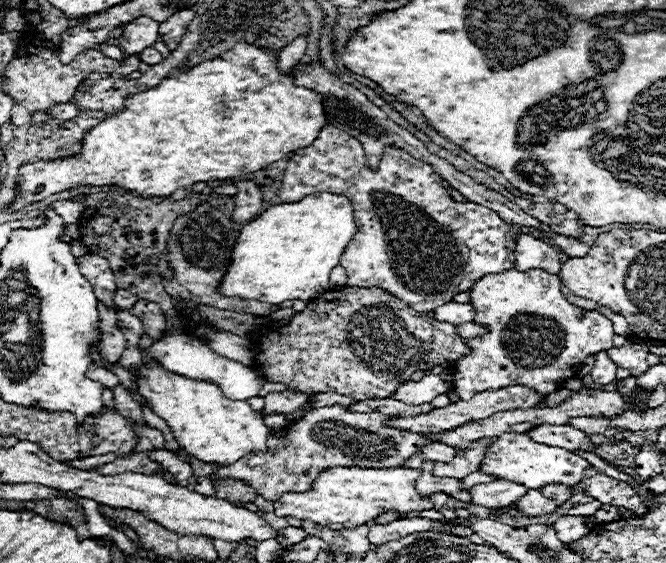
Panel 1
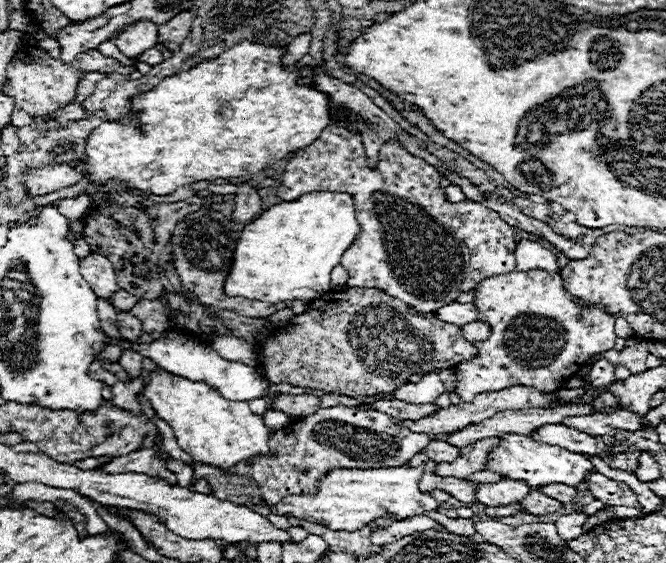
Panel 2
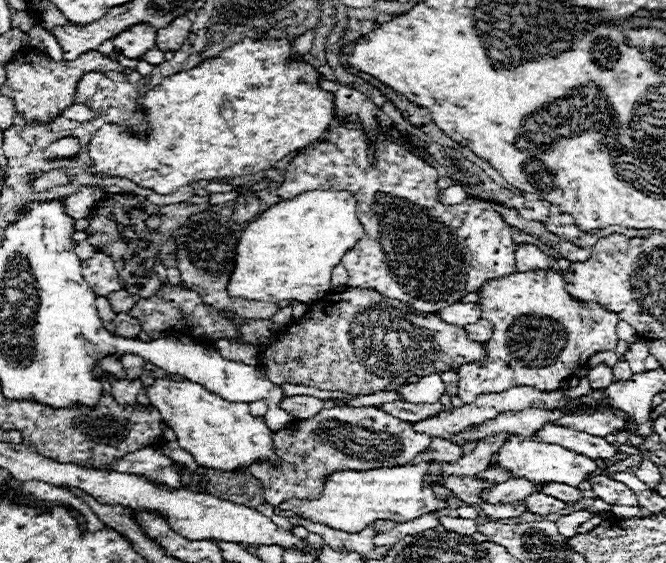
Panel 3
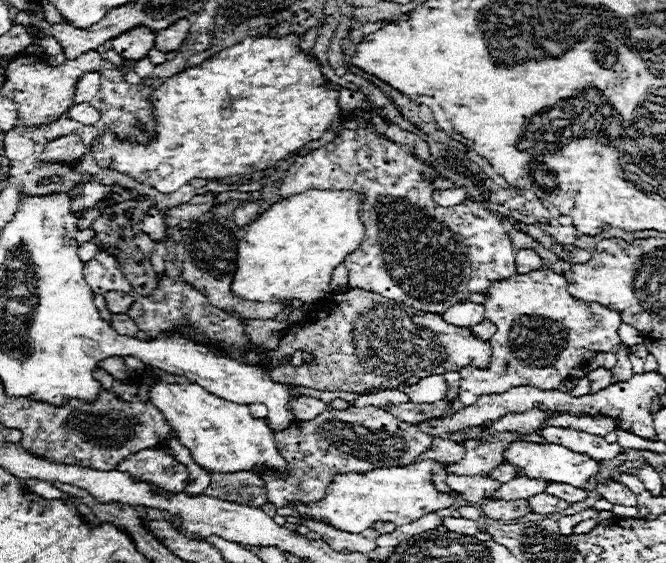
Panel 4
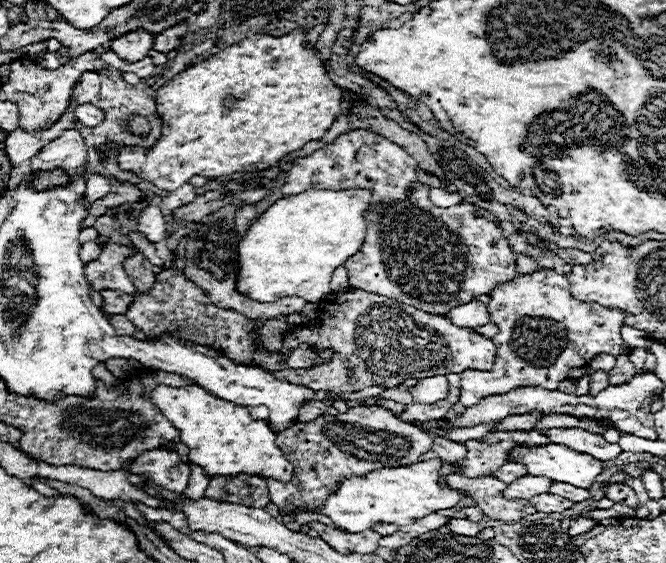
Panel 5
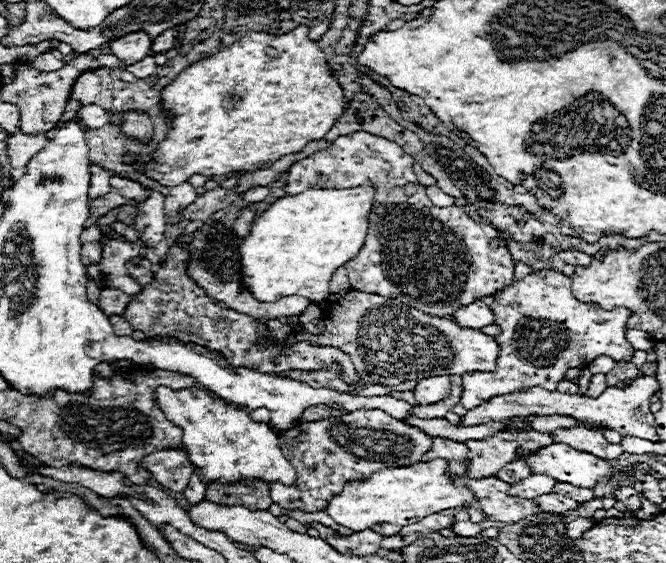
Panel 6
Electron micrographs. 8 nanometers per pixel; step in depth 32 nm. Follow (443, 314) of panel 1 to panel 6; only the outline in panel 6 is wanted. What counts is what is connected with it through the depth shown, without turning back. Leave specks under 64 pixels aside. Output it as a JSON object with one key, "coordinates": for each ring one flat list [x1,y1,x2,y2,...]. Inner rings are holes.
{"coordinates":[[474,302,466,308,460,308,456,314,454,314,454,322,462,324,464,328,474,328,474,330,480,330,484,326,490,326,494,324,494,312,490,310,490,306,486,306,484,302]]}

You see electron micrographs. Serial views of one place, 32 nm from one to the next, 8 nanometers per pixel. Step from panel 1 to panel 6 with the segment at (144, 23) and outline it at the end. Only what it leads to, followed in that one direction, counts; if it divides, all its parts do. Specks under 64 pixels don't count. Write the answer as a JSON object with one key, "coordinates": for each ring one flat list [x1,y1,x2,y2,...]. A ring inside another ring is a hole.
{"coordinates":[[134,32,130,36,124,36,122,40,112,40,108,46,120,62,130,66,148,56,150,44,152,44,152,40,150,40,150,36,146,36,146,32]]}

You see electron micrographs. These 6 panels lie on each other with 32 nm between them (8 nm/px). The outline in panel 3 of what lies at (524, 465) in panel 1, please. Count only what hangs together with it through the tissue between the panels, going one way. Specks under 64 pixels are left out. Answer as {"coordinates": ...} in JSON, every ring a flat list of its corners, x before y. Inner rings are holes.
{"coordinates":[[512,436,502,446,502,450,498,454,498,466,508,468,514,478,526,478,530,482,542,482,542,484,562,482,562,484,570,484,574,488,584,484,588,480,588,476,598,470,594,460,584,456,584,454,576,454,576,452,572,452,568,448,558,446,558,444,534,442,534,440,522,438,522,436]]}

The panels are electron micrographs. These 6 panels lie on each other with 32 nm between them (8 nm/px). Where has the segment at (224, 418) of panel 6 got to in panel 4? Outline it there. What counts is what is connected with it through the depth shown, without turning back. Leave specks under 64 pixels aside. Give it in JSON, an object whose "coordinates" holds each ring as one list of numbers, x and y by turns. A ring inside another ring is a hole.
{"coordinates":[[154,384,148,398,166,416,180,444,190,450,194,462,206,472,234,474,264,468,266,474,288,476,290,470,274,444,274,432,268,428,266,420,252,418,246,404,222,400,198,384]]}

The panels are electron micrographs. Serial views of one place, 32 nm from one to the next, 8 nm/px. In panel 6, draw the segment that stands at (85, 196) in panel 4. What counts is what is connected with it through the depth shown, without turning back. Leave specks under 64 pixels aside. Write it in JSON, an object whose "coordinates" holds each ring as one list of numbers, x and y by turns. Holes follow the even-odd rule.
{"coordinates":[[92,164,90,168,92,172,92,184,90,184,90,200,98,198,98,196,104,196,110,192,110,170,98,166,98,164]]}

